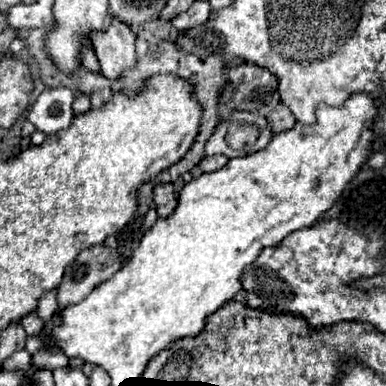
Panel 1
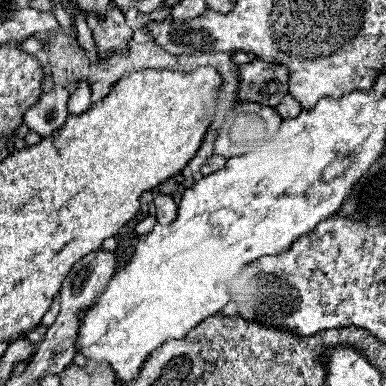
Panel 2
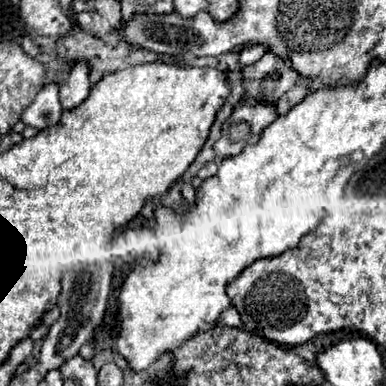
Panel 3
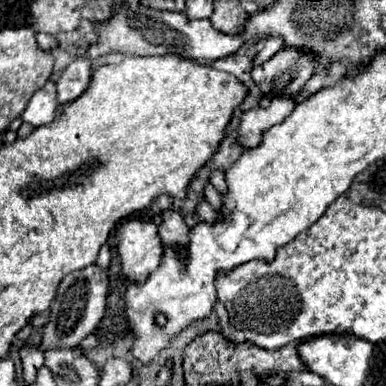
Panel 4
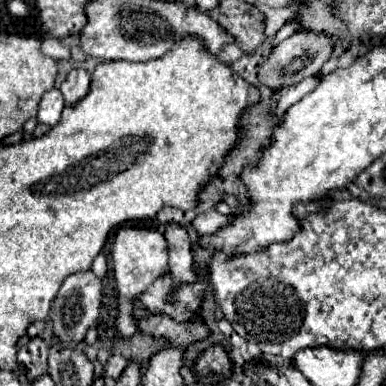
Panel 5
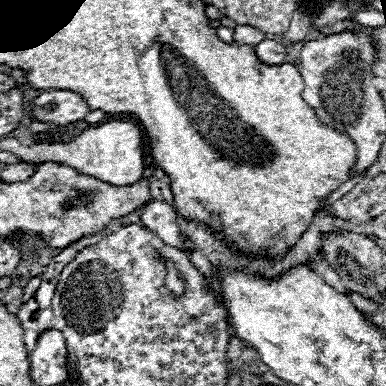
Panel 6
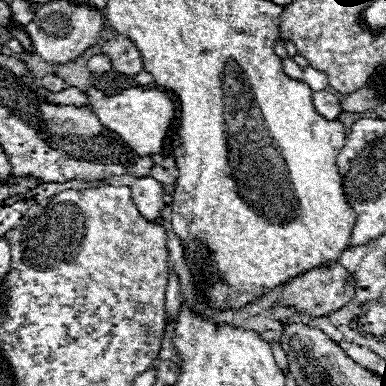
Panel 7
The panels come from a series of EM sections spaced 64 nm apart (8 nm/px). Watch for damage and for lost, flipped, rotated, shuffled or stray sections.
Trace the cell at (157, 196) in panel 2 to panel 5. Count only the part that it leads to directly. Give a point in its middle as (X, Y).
(181, 262)

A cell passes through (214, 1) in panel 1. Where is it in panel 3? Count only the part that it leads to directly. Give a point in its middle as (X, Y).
(222, 4)

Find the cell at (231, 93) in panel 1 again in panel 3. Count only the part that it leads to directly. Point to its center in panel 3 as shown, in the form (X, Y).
(266, 81)

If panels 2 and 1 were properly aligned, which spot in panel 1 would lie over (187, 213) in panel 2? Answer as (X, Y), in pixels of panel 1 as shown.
(189, 212)

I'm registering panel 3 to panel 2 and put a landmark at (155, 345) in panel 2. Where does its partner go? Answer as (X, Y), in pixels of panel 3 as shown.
(162, 347)

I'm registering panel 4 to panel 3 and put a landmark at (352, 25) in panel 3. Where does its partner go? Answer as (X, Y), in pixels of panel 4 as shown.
(359, 24)

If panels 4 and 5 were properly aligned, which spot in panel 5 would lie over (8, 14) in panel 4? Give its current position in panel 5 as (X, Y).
(7, 22)

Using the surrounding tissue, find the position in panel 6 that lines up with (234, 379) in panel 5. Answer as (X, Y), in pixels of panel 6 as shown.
(20, 274)

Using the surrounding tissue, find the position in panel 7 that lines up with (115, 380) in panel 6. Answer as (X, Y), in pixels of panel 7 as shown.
(41, 321)

